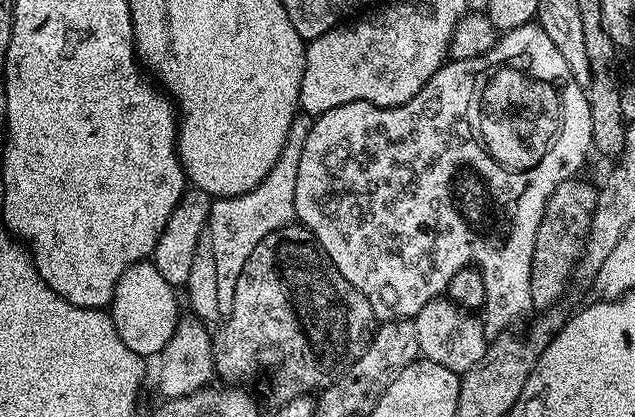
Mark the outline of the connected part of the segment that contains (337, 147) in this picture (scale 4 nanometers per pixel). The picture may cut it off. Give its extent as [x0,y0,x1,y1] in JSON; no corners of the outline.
[295,24,591,339]

